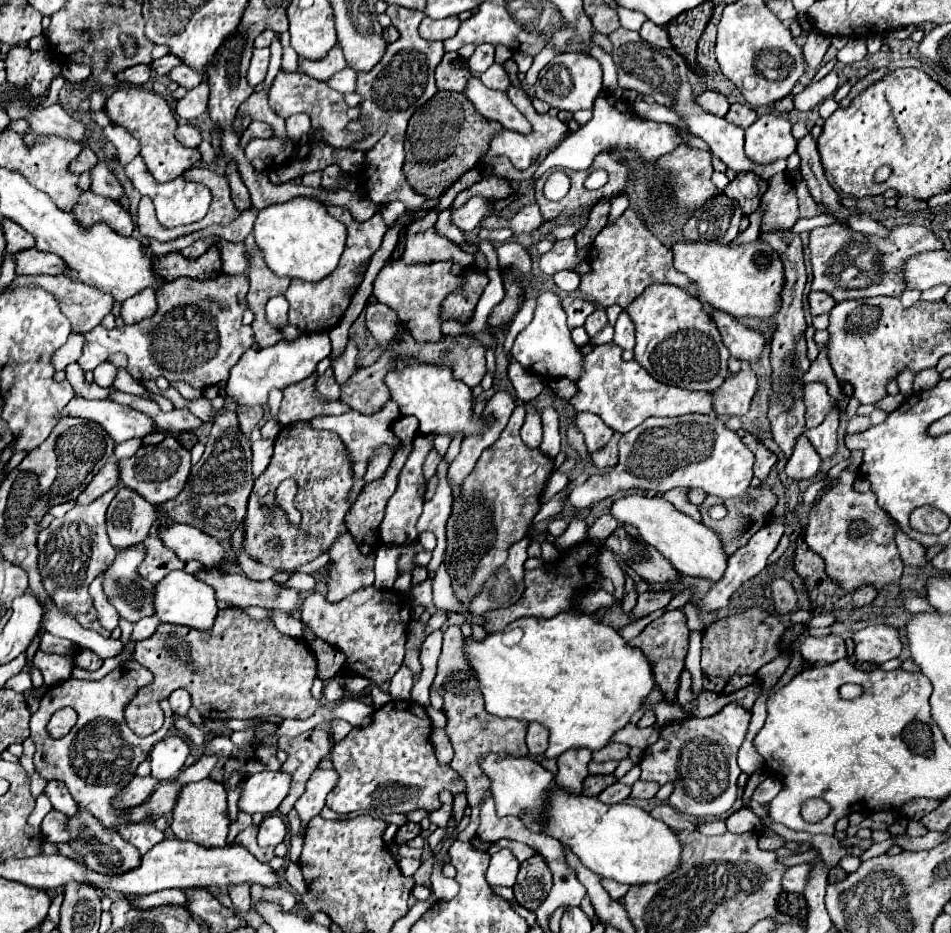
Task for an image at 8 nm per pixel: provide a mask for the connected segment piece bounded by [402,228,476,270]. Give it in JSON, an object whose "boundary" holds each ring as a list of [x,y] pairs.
{"boundary":[[[434,228],[414,236],[406,236],[404,254],[402,254],[404,264],[428,264],[428,262],[442,262],[442,260],[456,262],[464,270],[472,268],[476,262],[472,252],[464,252],[458,244],[438,236]]]}

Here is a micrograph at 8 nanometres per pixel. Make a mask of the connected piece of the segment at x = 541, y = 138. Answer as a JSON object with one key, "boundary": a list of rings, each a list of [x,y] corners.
{"boundary":[[[510,86],[510,90],[508,90],[508,98],[510,98],[510,100],[516,104],[516,108],[520,108],[520,112],[524,112],[524,116],[530,120],[530,124],[532,124],[532,132],[530,132],[528,136],[526,136],[526,134],[520,134],[520,132],[514,132],[514,130],[504,130],[504,132],[496,134],[496,136],[492,138],[492,142],[490,142],[490,150],[488,150],[488,154],[486,154],[480,162],[484,164],[484,160],[486,160],[488,156],[500,156],[500,154],[506,154],[506,156],[512,160],[514,168],[518,168],[518,170],[526,170],[526,168],[532,164],[532,158],[534,158],[534,156],[540,156],[544,150],[550,150],[550,148],[558,146],[558,144],[562,142],[562,138],[568,134],[568,126],[566,126],[564,122],[560,122],[558,118],[550,118],[548,114],[538,114],[538,112],[534,110],[534,106],[530,104],[528,94],[526,94],[522,88]]]}

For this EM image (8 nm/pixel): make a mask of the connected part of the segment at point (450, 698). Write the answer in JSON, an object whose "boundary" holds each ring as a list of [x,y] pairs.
{"boundary":[[[450,624],[444,632],[444,646],[438,660],[438,674],[430,686],[430,690],[436,690],[444,698],[444,714],[446,714],[446,734],[450,736],[450,742],[454,746],[454,760],[450,766],[466,780],[466,798],[472,808],[470,824],[458,834],[460,840],[470,842],[476,836],[478,828],[478,812],[480,802],[484,794],[490,788],[488,776],[484,776],[484,770],[480,768],[480,762],[486,754],[506,754],[506,756],[526,756],[528,748],[524,742],[526,736],[526,722],[512,720],[512,718],[498,718],[486,712],[484,708],[484,696],[480,692],[476,674],[472,670],[472,664],[466,658],[464,652],[464,636],[460,632],[458,624]]]}

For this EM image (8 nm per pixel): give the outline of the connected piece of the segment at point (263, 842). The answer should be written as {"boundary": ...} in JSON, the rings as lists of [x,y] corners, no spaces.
{"boundary":[[[272,814],[262,820],[258,828],[258,844],[260,846],[278,846],[286,838],[286,824],[284,818],[278,814]]]}

